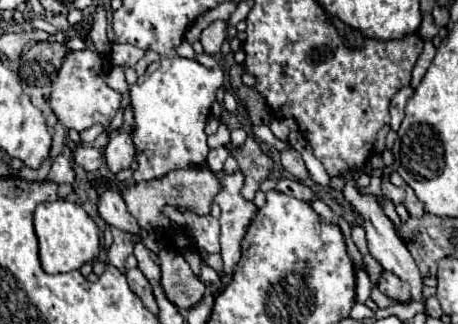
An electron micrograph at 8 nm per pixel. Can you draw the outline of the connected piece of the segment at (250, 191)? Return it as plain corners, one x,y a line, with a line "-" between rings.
246,139
242,147
234,147
232,143
228,143
226,149
238,161
238,167
244,175
244,187
240,193
244,195
244,199
252,201
260,189
260,183
272,175
274,161
260,149
256,139

